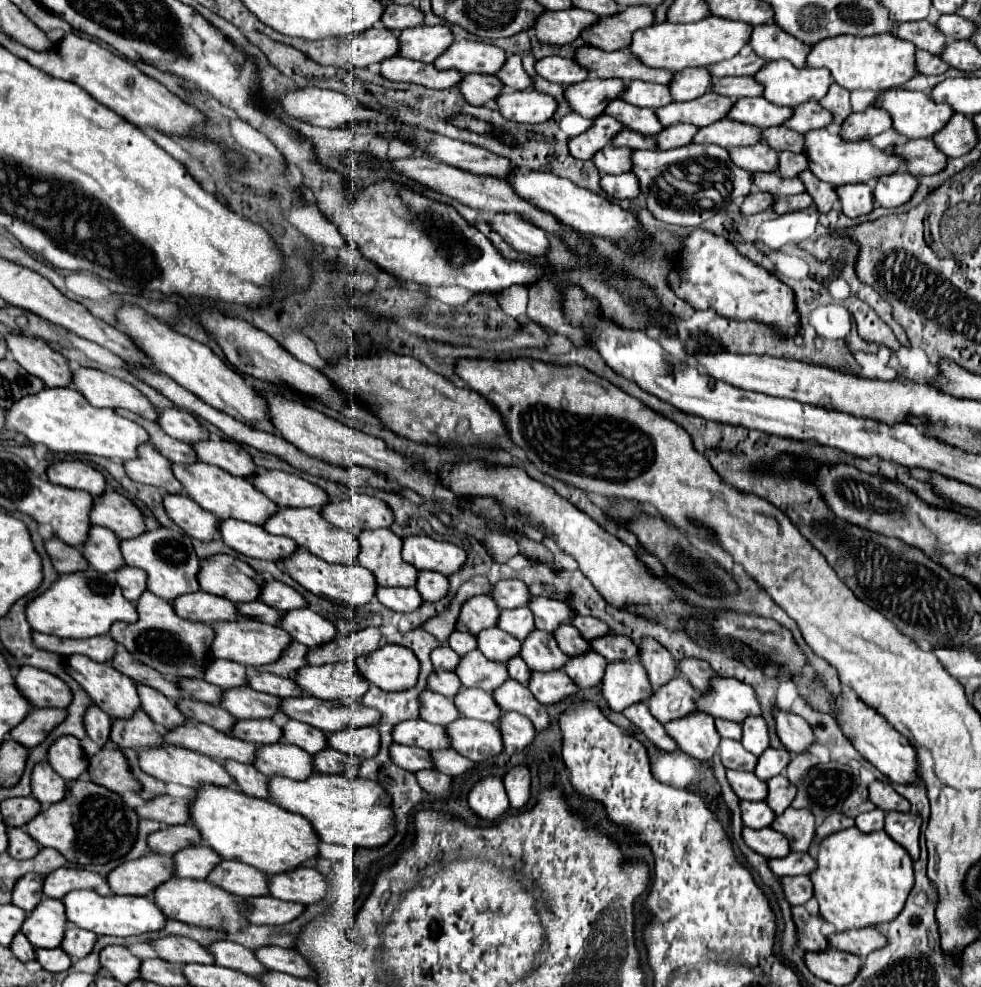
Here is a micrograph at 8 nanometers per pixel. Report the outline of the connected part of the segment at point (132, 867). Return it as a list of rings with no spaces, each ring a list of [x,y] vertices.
[[[148,854],[136,860],[120,860],[120,864],[106,874],[106,882],[114,894],[130,896],[150,896],[156,886],[166,882],[172,876],[172,862],[166,854]]]

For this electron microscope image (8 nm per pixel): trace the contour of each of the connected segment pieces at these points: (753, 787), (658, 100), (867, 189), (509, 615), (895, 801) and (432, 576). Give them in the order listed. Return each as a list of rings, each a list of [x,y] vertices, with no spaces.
[[[726,770],[728,784],[742,800],[764,800],[766,798],[766,784],[756,778],[756,774],[740,772],[740,770]]]
[[[628,82],[628,90],[624,90],[622,100],[634,106],[652,108],[652,110],[672,102],[668,86],[660,86],[654,82]]]
[[[874,182],[856,184],[856,186],[840,186],[836,194],[842,202],[842,212],[848,218],[858,218],[862,214],[868,214],[874,208],[872,190],[874,190]]]
[[[516,608],[516,610],[502,610],[498,624],[500,630],[512,634],[514,638],[524,640],[530,630],[534,630],[534,620],[532,612],[528,608]]]
[[[874,780],[868,784],[868,792],[870,792],[870,802],[876,808],[882,808],[884,812],[890,812],[890,810],[908,812],[910,810],[910,802],[904,796],[900,796],[888,782]]]
[[[420,570],[420,574],[416,576],[416,590],[424,598],[424,602],[438,602],[448,590],[448,580],[446,576],[432,570]]]

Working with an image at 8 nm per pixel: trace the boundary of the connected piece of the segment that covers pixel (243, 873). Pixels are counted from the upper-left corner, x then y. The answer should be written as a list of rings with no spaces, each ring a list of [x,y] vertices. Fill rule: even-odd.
[[[222,860],[216,868],[212,868],[212,874],[206,878],[210,884],[220,886],[222,890],[242,896],[242,898],[252,898],[252,896],[266,896],[266,874],[246,866],[242,862],[232,862],[232,860]]]

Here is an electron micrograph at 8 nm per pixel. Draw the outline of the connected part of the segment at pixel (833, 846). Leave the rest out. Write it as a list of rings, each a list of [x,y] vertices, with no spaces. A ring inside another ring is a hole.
[[[856,826],[838,830],[836,834],[830,834],[820,842],[816,864],[818,864],[816,870],[812,870],[810,874],[810,880],[814,884],[814,898],[820,904],[820,916],[826,922],[832,922],[838,932],[876,926],[880,922],[888,922],[896,918],[914,884],[914,870],[912,870],[912,860],[908,852],[892,838],[888,838],[884,830],[870,832],[870,834],[860,832]]]

